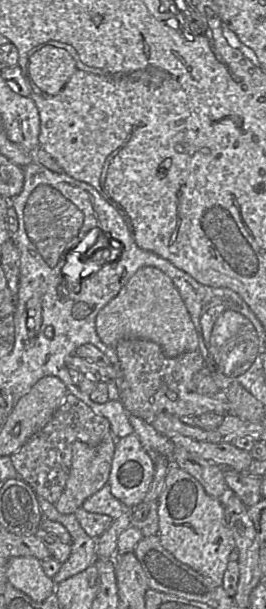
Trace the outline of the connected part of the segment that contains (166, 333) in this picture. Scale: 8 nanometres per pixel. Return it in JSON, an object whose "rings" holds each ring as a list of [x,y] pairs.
{"rings":[[[152,266],[137,270],[118,295],[99,311],[96,317],[96,333],[104,344],[113,348],[124,339],[150,340],[158,344],[168,358],[198,350],[199,346],[198,332],[178,289],[166,274]]]}

